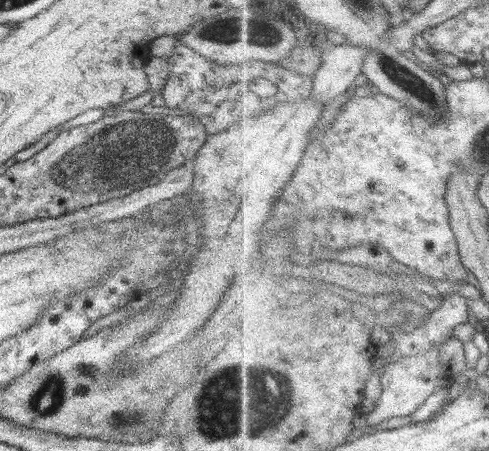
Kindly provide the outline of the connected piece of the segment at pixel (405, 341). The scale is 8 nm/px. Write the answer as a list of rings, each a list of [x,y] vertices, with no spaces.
[[[452,293],[442,301],[441,308],[433,312],[428,323],[420,323],[420,328],[416,328],[412,334],[404,334],[404,330],[396,326],[394,342],[402,356],[418,356],[442,347],[450,339],[452,331],[463,323],[468,324],[471,311],[468,298],[461,293]]]

